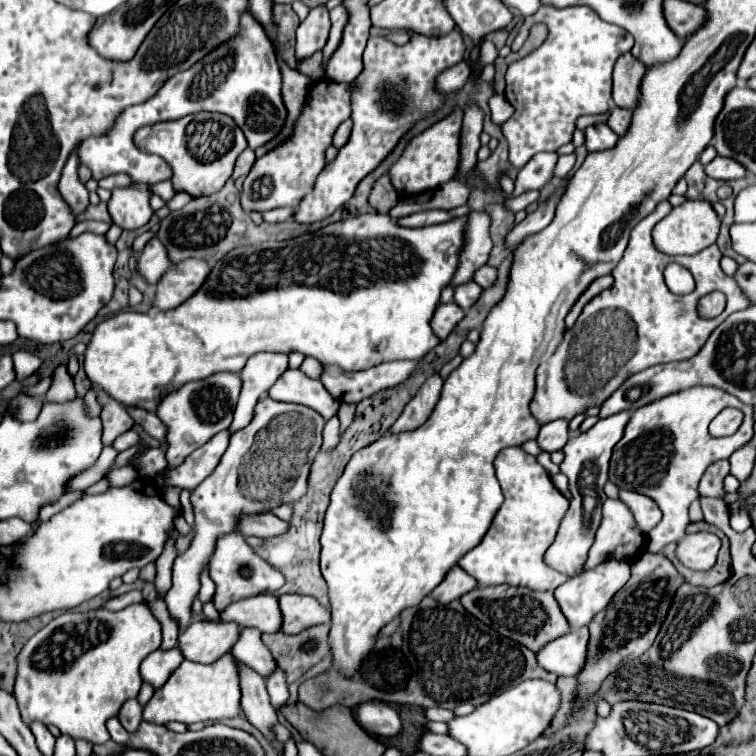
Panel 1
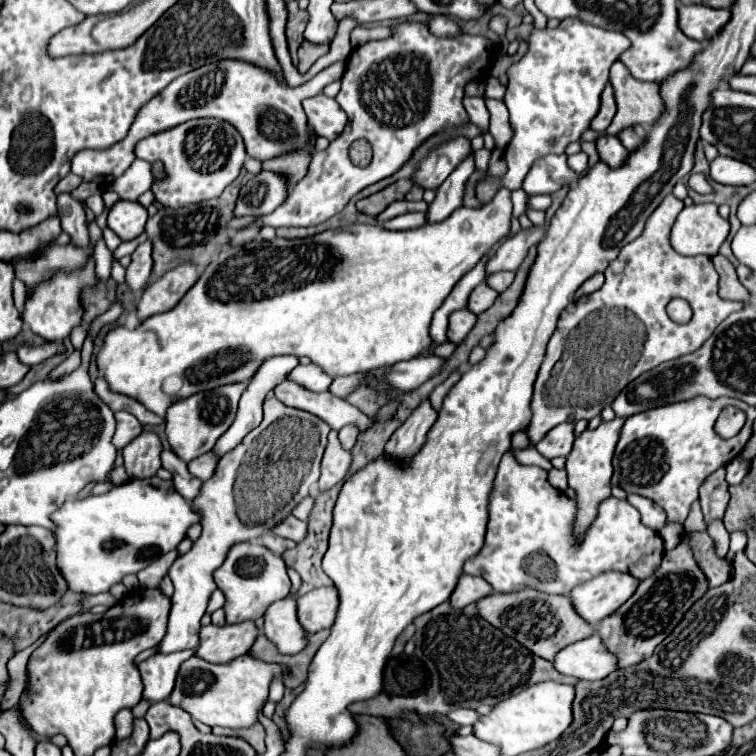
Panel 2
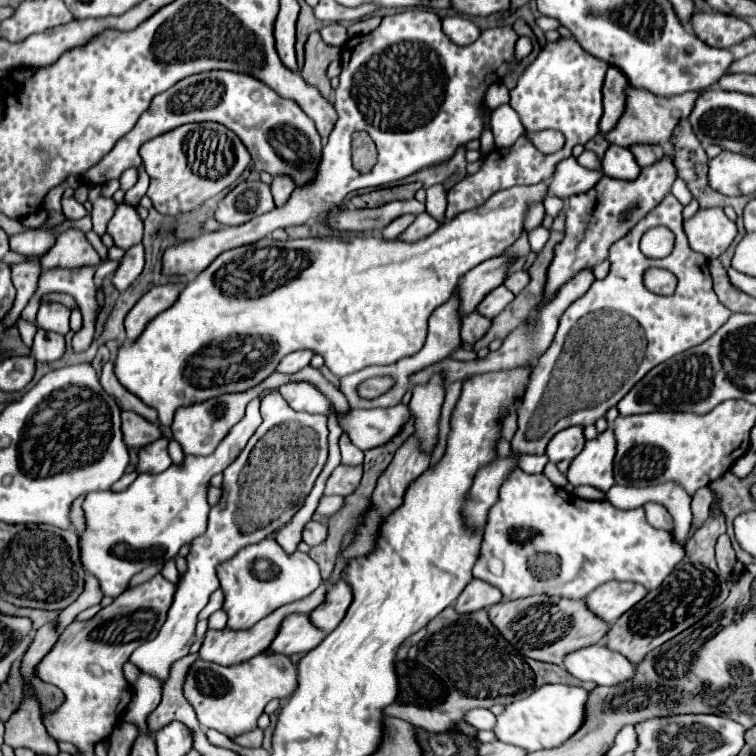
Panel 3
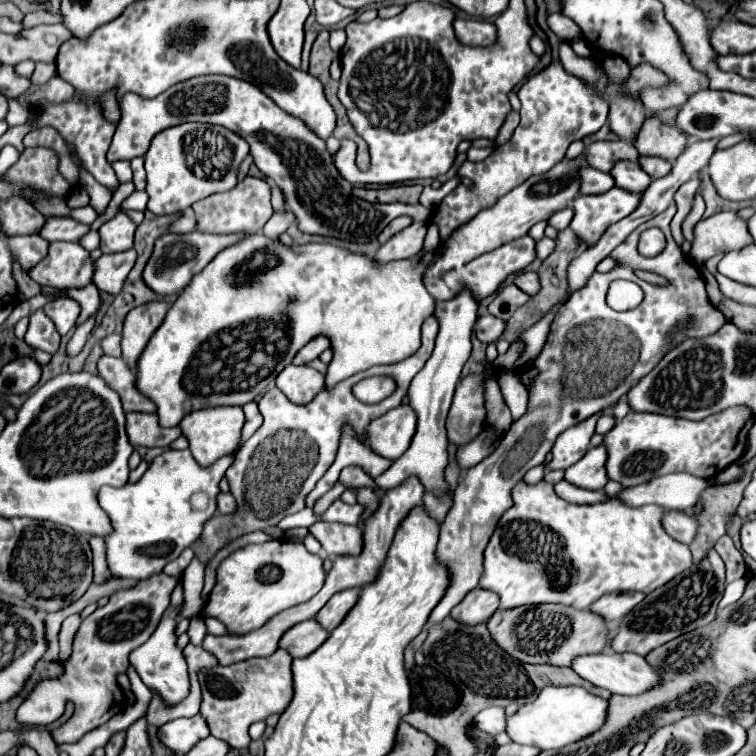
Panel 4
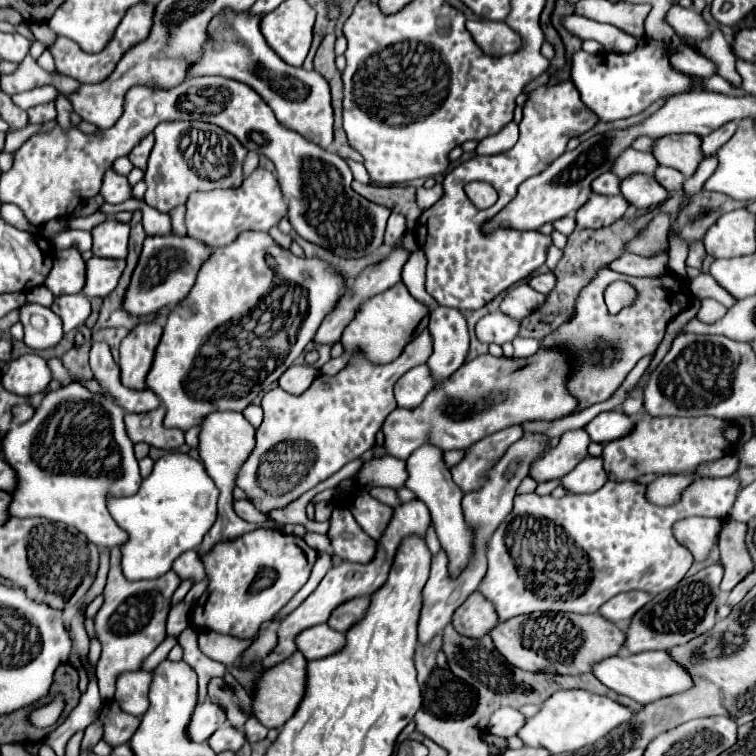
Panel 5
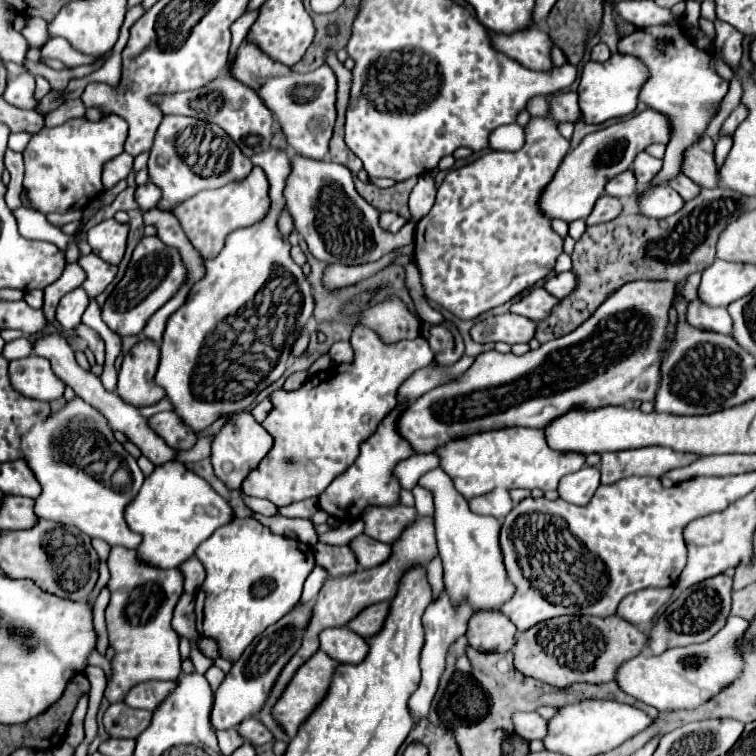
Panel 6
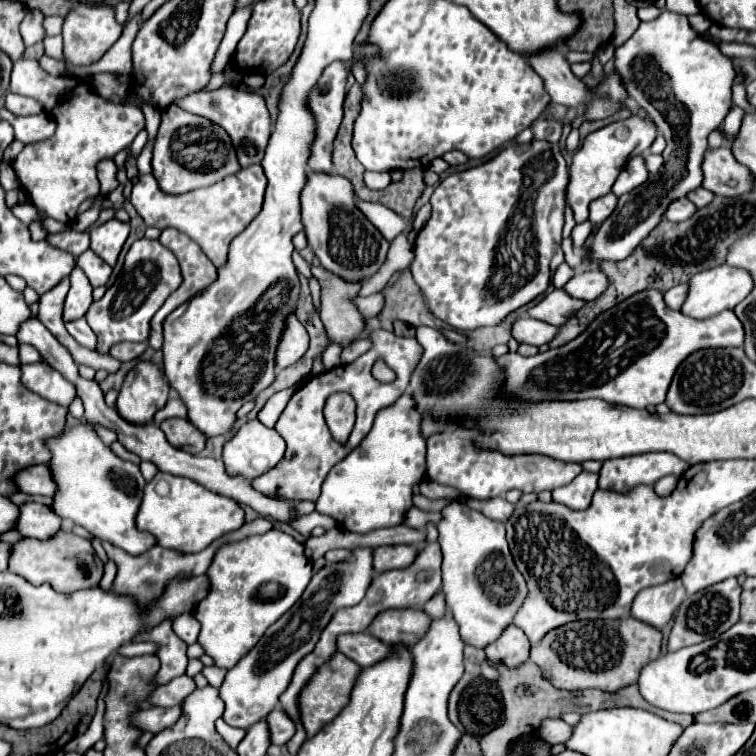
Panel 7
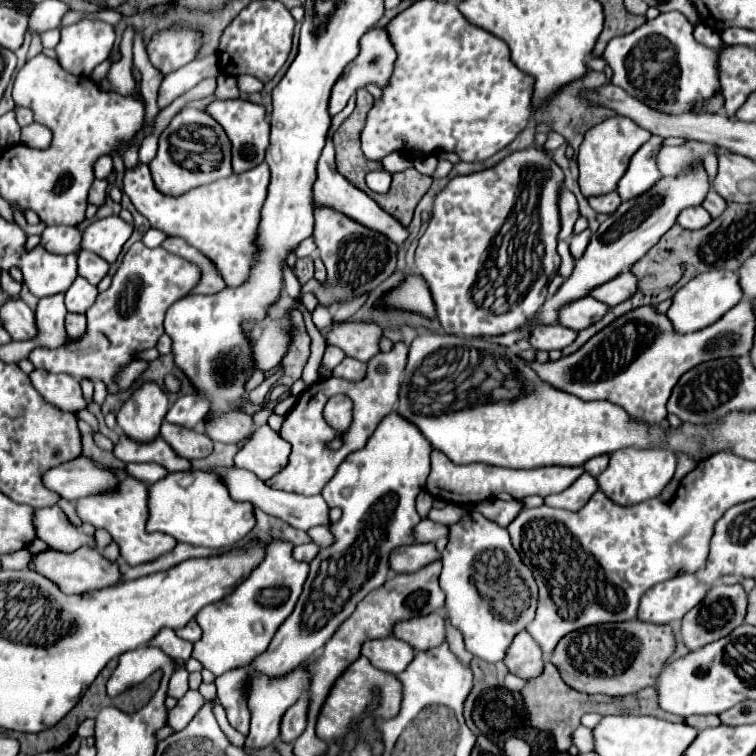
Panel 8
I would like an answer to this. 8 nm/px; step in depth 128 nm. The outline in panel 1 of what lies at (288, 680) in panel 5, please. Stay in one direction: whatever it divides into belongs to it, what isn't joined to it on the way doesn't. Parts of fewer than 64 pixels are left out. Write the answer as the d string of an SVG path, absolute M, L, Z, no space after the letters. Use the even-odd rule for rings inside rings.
M232 654L222 656L212 664L198 664L184 660L168 682L154 692L152 700L144 706L144 720L166 724L172 720L194 724L194 722L220 722L242 714L240 706L240 666Z

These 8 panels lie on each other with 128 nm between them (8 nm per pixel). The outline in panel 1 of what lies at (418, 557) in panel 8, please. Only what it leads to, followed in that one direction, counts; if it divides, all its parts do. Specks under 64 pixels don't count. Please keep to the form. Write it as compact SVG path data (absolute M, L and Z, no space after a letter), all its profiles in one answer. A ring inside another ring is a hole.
M256 514L256 516L244 516L240 518L240 532L246 536L258 536L258 538L272 538L288 532L288 522L280 520L278 516L268 514Z

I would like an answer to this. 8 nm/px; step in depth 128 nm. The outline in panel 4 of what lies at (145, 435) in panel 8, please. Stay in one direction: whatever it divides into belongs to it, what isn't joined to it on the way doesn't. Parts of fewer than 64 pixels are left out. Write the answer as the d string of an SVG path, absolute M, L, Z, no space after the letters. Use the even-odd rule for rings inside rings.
M150 302L128 312L122 332L122 358L128 362L132 370L136 370L138 358L142 356L154 332L164 322L166 312L168 304L164 302Z

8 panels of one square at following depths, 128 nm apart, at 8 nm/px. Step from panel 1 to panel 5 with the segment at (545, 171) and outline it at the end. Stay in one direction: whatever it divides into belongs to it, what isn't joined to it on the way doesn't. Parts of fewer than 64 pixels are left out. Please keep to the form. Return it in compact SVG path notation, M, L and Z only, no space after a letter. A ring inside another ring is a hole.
M610 172L598 176L594 182L592 182L592 190L596 194L604 194L604 196L616 196L620 194L620 178L618 176L612 176Z

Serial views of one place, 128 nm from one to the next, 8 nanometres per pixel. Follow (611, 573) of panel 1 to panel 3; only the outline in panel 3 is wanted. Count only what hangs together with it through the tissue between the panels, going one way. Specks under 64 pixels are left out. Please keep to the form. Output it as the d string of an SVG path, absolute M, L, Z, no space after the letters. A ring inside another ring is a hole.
M606 582L586 596L586 606L598 618L614 624L626 610L630 610L638 600L642 600L646 588L634 582Z

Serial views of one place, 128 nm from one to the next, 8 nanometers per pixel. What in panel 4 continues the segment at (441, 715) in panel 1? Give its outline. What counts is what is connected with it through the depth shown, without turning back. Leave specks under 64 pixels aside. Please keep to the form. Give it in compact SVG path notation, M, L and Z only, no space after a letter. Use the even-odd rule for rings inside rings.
M490 706L490 708L482 710L482 712L476 716L474 724L476 724L476 728L480 728L482 732L488 732L488 734L496 736L496 734L504 732L504 728L506 728L506 712L504 712L504 708L500 708L500 706Z

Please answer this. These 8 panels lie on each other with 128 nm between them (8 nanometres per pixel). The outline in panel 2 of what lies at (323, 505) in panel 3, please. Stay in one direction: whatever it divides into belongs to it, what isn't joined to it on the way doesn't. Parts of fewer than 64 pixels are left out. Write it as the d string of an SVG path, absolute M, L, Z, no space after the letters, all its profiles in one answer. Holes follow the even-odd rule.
M308 496L308 498L304 498L304 500L300 502L298 508L292 510L292 514L294 514L298 520L308 520L308 516L312 514L312 508L314 508L314 506L316 506L316 498L314 498L314 496Z

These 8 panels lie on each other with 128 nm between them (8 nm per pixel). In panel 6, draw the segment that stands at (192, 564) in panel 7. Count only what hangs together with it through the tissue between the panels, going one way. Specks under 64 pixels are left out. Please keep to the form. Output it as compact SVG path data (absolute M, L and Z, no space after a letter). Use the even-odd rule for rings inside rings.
M304 500L304 502L296 502L296 504L290 504L290 506L284 506L284 508L278 508L276 516L298 516L298 518L310 518L314 512L318 510L318 500ZM114 546L110 550L108 556L108 568L110 568L110 604L106 608L106 624L108 624L108 634L110 634L110 646L116 650L116 656L112 660L112 668L114 668L114 676L112 682L108 684L104 696L112 702L124 702L126 694L142 682L150 682L150 680L176 680L182 674L182 658L180 658L180 636L172 630L170 620L172 620L172 612L176 602L180 600L180 596L184 594L184 574L180 572L180 568L156 568L150 566L142 560L138 560L138 552L136 550L128 550L122 546Z

